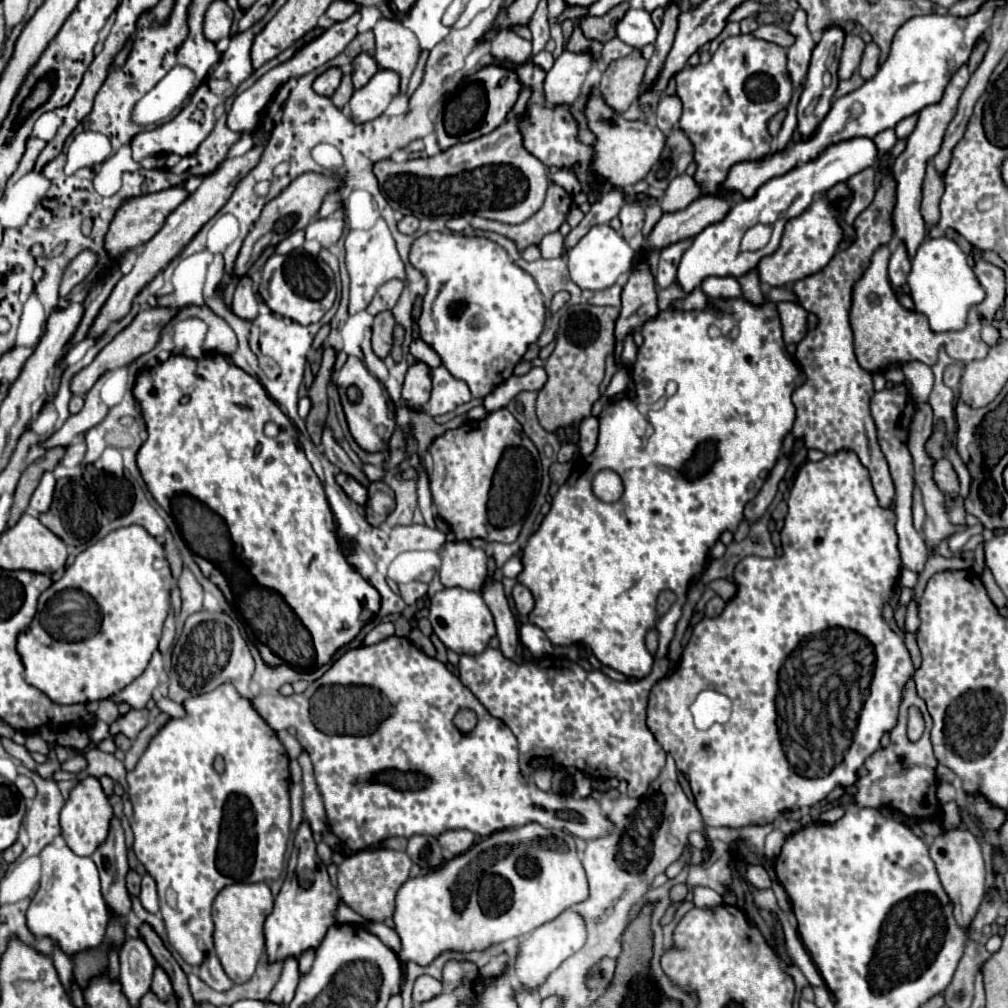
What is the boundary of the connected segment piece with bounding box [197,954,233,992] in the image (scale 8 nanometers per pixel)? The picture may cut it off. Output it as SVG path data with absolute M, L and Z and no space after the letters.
M209 954L209 956L197 966L197 976L199 976L205 984L209 984L211 988L215 988L215 990L219 990L219 992L229 990L229 988L233 986L231 978L227 978L227 974L225 974L225 970L223 970L223 966L221 966L221 962L219 962L219 958L217 958L215 954Z

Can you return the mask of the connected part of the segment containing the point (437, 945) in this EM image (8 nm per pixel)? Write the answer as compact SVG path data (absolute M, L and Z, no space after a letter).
M525 824L513 830L495 832L467 852L443 862L429 874L409 878L395 896L395 932L401 938L399 956L419 966L429 966L447 950L455 952L483 952L495 944L525 936L541 924L557 918L563 910L587 898L587 878L577 860L575 840L563 830L549 830L539 824Z

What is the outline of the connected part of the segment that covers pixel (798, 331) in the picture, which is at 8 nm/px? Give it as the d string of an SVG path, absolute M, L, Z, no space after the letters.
M779 302L777 312L783 326L785 344L797 344L807 334L807 312L795 302Z

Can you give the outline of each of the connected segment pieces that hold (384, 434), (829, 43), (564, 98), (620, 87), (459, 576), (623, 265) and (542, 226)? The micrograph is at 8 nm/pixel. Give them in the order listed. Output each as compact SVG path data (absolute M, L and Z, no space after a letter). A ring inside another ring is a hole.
M349 356L347 362L343 364L343 368L337 374L336 384L345 416L347 416L347 422L349 422L349 430L351 430L353 438L357 440L357 444L367 452L375 452L375 450L387 452L385 442L393 434L395 420L389 416L387 400L385 400L385 394L383 394L383 388L379 384L379 380L365 368L365 364L359 358ZM349 386L357 386L361 390L361 400L359 402L349 402L347 400L346 390Z
M829 26L819 44L815 46L813 50L813 58L811 58L811 66L809 66L809 74L807 74L807 80L803 84L803 94L801 94L801 100L799 100L799 112L797 112L797 118L799 118L799 126L797 126L797 132L801 134L801 138L807 138L813 134L813 130L817 128L817 124L827 116L829 108L831 108L831 98L837 90L837 66L839 66L839 56L841 56L841 46L843 46L843 40L845 40L845 32L841 26Z
M563 52L555 60L555 66L547 72L547 78L543 82L547 106L557 108L573 104L581 94L585 76L591 70L591 66L593 62L589 54Z
M633 50L629 56L613 60L603 72L599 90L613 110L625 112L631 102L639 98L645 66L647 60L643 58L641 50Z
M447 540L439 550L439 556L439 578L443 586L459 586L473 592L483 590L487 568L485 550L471 546L469 540Z
M599 224L593 226L579 242L567 252L567 264L571 272L571 280L579 288L589 288L589 290L603 290L609 288L617 282L617 278L623 272L631 272L635 260L635 252L629 248L629 244L609 226L609 224Z
M551 182L547 188L543 206L525 222L513 226L513 224L503 224L503 222L475 216L471 220L471 226L477 230L499 232L499 234L511 238L519 250L525 250L529 244L539 244L545 234L559 230L559 226L565 222L565 218L571 210L571 206L573 206L571 194L567 190L563 190L559 184Z

